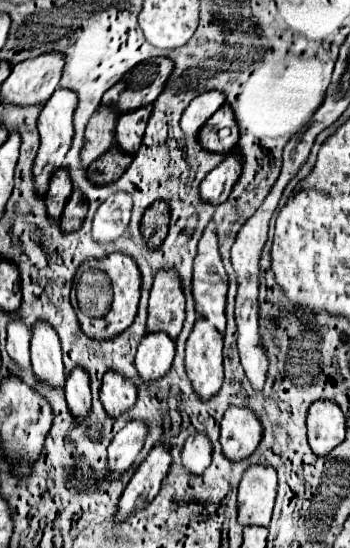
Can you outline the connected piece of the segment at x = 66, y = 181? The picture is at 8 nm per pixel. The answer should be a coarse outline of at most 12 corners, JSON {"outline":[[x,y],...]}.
{"outline":[[66,167],[50,179],[48,215],[58,221],[72,193]]}

